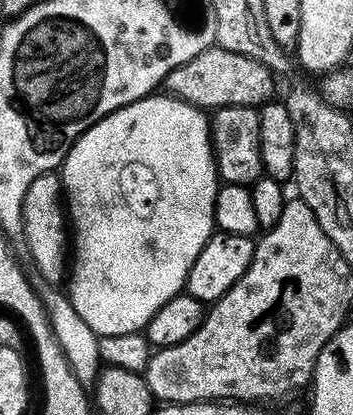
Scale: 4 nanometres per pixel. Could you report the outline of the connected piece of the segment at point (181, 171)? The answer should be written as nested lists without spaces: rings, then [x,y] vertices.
[[[170,94],[159,95],[142,96],[140,100],[135,100],[101,118],[93,127],[85,130],[85,134],[79,136],[61,165],[65,212],[69,217],[70,231],[73,233],[73,259],[69,264],[69,283],[65,292],[73,302],[73,310],[77,310],[77,314],[81,314],[85,322],[89,322],[89,326],[99,337],[142,333],[149,318],[153,318],[153,314],[157,314],[157,310],[161,310],[161,306],[165,306],[169,298],[184,291],[189,270],[193,262],[197,262],[197,254],[201,254],[205,242],[216,231],[215,203],[221,181],[219,171],[215,168],[215,149],[211,147],[211,122],[208,113]]]

